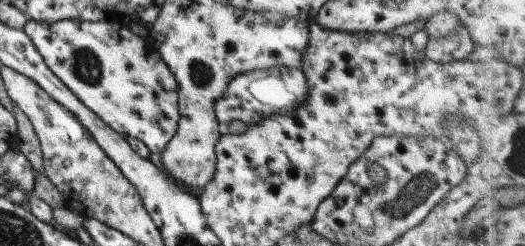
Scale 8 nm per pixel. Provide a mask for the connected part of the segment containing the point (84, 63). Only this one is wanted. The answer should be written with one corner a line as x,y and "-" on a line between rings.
31,19
24,25
23,32
32,39
48,68
111,129
124,138
134,136
142,140
152,154
162,154
170,139
176,135
180,120
178,85
175,76
154,50
150,40
136,37
127,24
78,19
56,22

